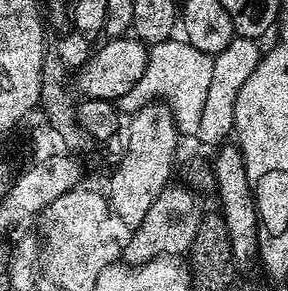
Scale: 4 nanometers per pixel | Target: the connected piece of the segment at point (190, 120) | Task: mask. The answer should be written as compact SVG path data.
M170 37L163 42L152 44L149 51L148 64L143 77L117 101L118 110L132 115L145 104L165 101L172 109L177 129L180 134L195 137L199 129L203 104L210 86L213 72L213 57L195 49L184 39Z

